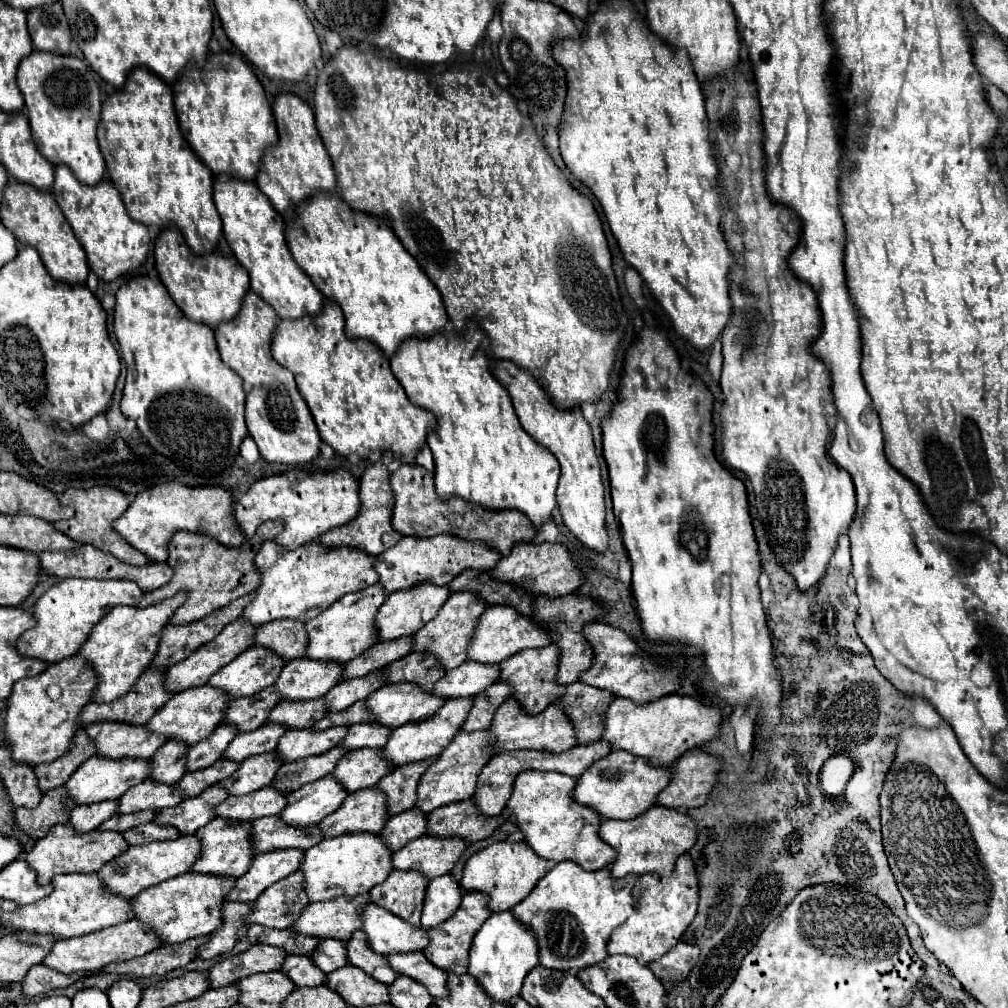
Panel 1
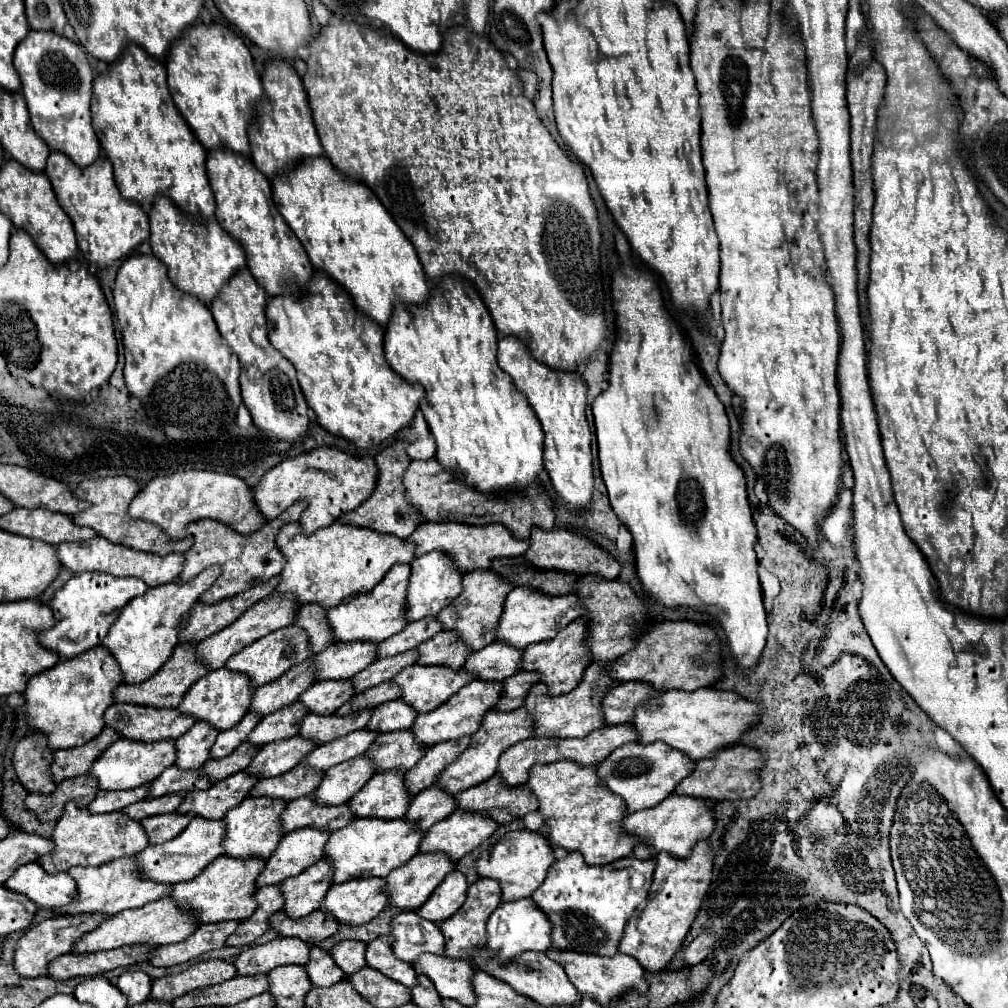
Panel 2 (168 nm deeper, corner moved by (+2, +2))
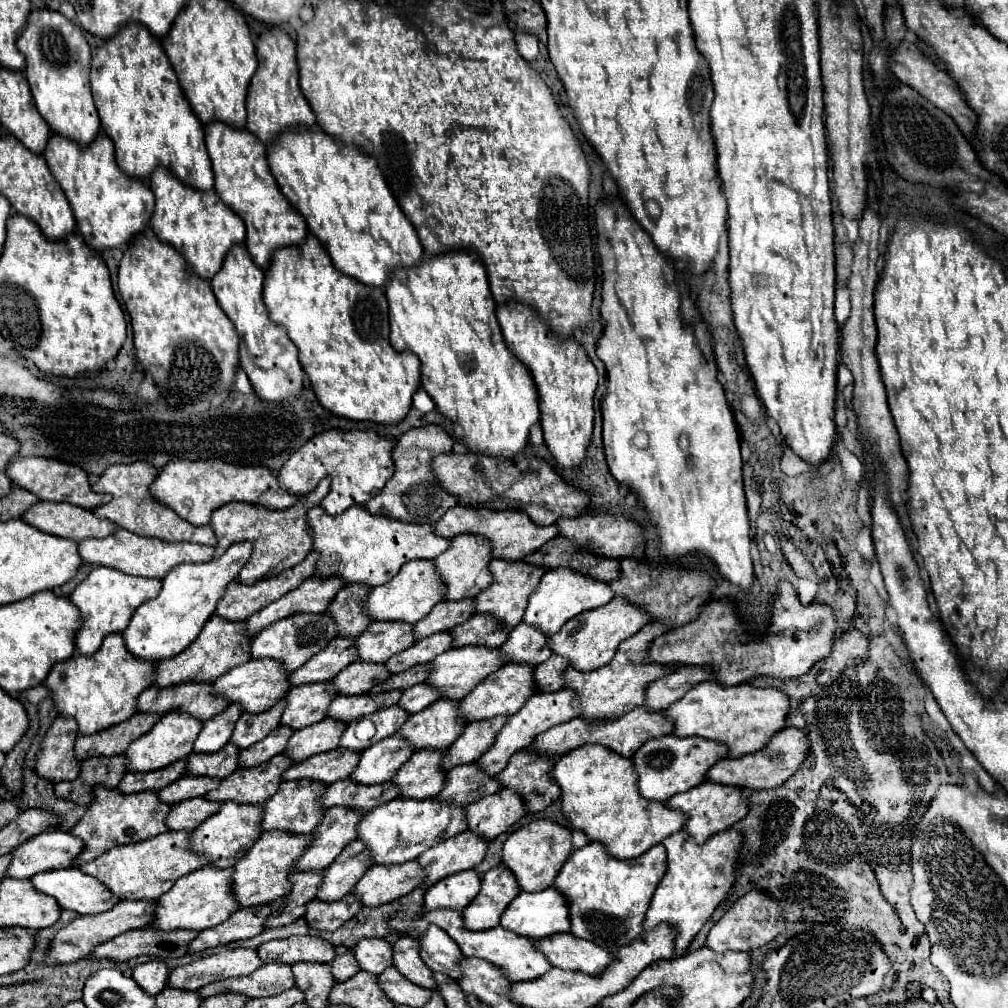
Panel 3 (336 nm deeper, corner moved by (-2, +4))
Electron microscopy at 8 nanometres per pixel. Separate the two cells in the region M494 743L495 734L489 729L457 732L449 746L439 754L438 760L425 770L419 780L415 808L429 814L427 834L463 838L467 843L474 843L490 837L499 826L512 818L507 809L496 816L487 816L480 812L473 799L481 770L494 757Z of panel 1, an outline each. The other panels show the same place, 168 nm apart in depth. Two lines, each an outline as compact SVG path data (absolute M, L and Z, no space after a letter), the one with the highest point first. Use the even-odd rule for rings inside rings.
M489 729L471 733L457 732L449 746L446 746L444 751L439 754L438 760L433 762L421 776L417 788L415 808L429 814L445 804L473 798L482 768L494 757L494 743L495 734L491 733Z
M473 798L445 804L428 815L427 834L463 838L467 843L482 841L512 818L507 809L496 816L480 812Z

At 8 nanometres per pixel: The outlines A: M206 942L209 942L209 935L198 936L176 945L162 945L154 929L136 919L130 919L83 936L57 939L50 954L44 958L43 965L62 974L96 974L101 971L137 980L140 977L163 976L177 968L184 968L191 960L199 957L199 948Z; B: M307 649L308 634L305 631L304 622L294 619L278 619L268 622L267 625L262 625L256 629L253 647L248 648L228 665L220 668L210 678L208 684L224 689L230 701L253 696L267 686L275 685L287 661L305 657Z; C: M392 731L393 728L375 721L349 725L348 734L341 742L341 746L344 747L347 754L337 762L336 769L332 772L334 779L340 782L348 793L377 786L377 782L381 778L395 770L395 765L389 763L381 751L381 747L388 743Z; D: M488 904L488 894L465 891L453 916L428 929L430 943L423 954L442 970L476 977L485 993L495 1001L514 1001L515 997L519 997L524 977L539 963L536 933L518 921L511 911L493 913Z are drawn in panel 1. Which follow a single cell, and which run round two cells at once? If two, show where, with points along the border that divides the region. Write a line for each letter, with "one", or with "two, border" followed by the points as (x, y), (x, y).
A: two, border (161, 945), (142, 955), (110, 962), (100, 970)
B: two, border (254, 645), (263, 645), (287, 660)
C: two, border (380, 748), (359, 747), (347, 751)
D: two, border (493, 913), (479, 927), (470, 944), (467, 972)

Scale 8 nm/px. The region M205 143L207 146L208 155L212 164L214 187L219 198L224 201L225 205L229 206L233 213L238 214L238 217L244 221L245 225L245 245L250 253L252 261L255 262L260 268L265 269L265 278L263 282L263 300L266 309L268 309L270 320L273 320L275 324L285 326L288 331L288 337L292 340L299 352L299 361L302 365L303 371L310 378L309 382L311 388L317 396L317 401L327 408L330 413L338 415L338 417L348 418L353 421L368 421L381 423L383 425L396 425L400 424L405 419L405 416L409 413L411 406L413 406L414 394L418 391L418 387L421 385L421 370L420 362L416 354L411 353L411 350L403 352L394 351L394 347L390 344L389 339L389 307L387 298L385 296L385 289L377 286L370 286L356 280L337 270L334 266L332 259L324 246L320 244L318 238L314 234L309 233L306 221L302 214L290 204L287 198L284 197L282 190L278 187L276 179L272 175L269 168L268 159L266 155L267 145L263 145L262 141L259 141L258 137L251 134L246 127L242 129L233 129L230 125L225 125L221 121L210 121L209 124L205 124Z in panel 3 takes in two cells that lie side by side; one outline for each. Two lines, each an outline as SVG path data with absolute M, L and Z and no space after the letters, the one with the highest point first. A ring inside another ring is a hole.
M210 121L204 130L213 170L213 190L244 221L248 253L260 268L267 269L275 250L302 244L309 233L306 221L278 187L269 168L267 145L263 145L246 127L233 129L221 121Z
M308 233L306 238L302 240L302 244L296 244L296 246L280 247L278 250L272 253L270 263L265 269L265 278L263 282L263 300L266 309L268 309L270 320L273 320L275 324L285 326L288 331L288 337L292 340L299 352L299 361L302 365L303 371L310 378L309 382L311 388L317 396L317 401L327 408L330 413L338 415L338 417L348 418L353 421L368 421L381 423L383 425L396 425L400 424L405 419L405 416L409 413L411 406L413 406L414 394L418 391L418 387L421 385L421 370L420 362L416 354L411 353L411 350L403 352L394 351L394 347L390 344L389 339L389 307L387 298L385 296L385 289L377 286L370 286L356 280L337 270L334 266L332 259L324 246L320 244L318 238L314 234Z

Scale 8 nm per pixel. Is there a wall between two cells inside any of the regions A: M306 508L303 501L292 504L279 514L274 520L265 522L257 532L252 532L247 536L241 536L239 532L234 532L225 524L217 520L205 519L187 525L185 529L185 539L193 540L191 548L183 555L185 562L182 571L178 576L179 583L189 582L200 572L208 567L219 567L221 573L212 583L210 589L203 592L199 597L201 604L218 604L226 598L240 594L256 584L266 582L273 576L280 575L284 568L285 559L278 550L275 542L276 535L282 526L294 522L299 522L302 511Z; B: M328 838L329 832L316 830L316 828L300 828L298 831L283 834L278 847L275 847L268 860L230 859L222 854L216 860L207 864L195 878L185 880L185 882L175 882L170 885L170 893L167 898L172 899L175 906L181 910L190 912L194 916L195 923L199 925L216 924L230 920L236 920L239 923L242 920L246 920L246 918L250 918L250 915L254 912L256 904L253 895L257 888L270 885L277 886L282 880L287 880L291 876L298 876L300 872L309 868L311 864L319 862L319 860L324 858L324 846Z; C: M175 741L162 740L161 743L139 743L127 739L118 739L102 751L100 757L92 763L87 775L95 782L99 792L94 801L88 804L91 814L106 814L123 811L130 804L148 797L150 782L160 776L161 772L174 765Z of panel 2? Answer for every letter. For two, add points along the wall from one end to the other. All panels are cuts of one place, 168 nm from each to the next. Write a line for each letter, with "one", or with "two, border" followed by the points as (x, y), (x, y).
A: one
B: two, border (265, 860), (253, 883), (256, 888)
C: two, border (149, 783), (143, 783), (129, 789), (99, 790)

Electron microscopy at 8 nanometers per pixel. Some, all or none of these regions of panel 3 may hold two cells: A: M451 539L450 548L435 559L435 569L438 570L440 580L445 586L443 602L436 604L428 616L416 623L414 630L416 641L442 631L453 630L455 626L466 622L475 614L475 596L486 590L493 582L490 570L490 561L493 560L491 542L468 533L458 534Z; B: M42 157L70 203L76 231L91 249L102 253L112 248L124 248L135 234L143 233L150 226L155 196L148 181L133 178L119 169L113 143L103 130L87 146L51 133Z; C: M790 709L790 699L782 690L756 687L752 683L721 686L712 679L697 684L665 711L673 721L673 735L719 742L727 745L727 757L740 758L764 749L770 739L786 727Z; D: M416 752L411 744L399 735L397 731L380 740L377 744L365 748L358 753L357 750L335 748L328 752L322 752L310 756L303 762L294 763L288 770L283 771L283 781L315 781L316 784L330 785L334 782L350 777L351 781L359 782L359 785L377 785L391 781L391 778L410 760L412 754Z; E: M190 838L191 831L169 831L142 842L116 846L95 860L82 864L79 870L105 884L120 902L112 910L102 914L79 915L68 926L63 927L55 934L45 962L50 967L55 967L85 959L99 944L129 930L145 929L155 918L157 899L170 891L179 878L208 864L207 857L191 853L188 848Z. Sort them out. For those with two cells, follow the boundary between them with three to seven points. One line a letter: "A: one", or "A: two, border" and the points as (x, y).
A: two, border (474, 598), (464, 597), (460, 600), (443, 601)
B: one
C: one
D: two, border (359, 753), (358, 763), (350, 776)
E: two, border (120, 899), (138, 899), (156, 899)

